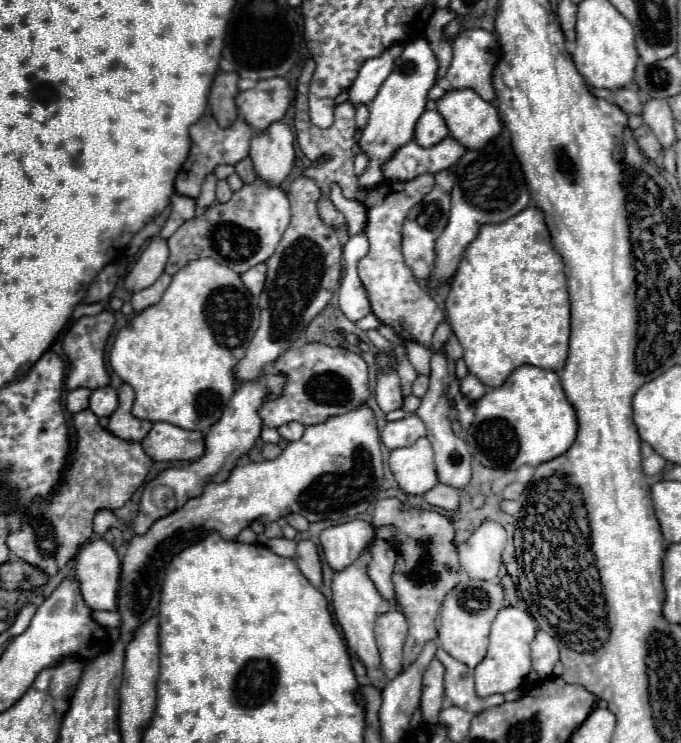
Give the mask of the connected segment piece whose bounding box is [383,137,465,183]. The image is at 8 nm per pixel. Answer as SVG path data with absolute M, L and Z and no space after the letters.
M453 137L443 139L433 147L421 147L417 143L403 145L387 165L383 165L383 173L387 181L411 181L425 173L439 173L443 169L453 167L459 157L465 153L465 147L459 145Z

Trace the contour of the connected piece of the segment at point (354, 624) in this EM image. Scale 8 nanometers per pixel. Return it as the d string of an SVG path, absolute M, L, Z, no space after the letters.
M363 551L349 567L335 571L333 573L333 611L337 617L337 623L343 629L347 647L359 655L359 659L363 661L363 665L367 667L367 675L371 679L373 685L383 687L385 685L385 677L379 669L379 653L377 653L377 645L375 645L375 635L373 635L373 625L375 619L389 611L389 603L383 601L383 597L379 595L379 591L375 589L375 583L369 579L367 575L367 567L371 563L371 553Z

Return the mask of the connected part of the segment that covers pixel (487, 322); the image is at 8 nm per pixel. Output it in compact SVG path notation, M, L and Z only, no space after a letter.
M527 207L505 223L483 225L479 235L467 245L463 259L451 283L445 301L447 321L459 339L465 355L463 361L471 375L483 385L497 389L521 365L535 365L559 373L567 361L569 351L569 295L563 275L563 261L551 245L543 213L537 207Z

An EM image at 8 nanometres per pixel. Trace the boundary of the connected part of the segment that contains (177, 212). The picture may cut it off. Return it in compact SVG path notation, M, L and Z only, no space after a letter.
M173 193L171 195L171 217L167 219L165 227L161 229L159 237L161 239L169 239L183 221L191 219L195 215L195 199L191 197L185 197L185 195L179 195L179 193Z

